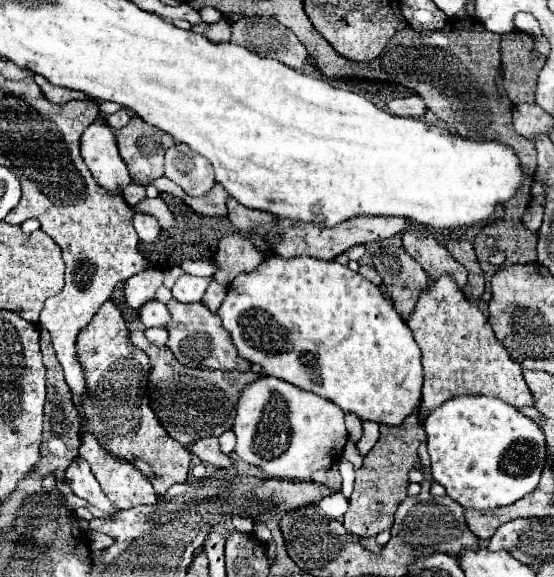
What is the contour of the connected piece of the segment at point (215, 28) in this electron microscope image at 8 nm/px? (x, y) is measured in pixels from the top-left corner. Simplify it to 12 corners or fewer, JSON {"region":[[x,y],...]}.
{"region":[[230,22],[198,24],[192,30],[212,42],[230,40]]}

